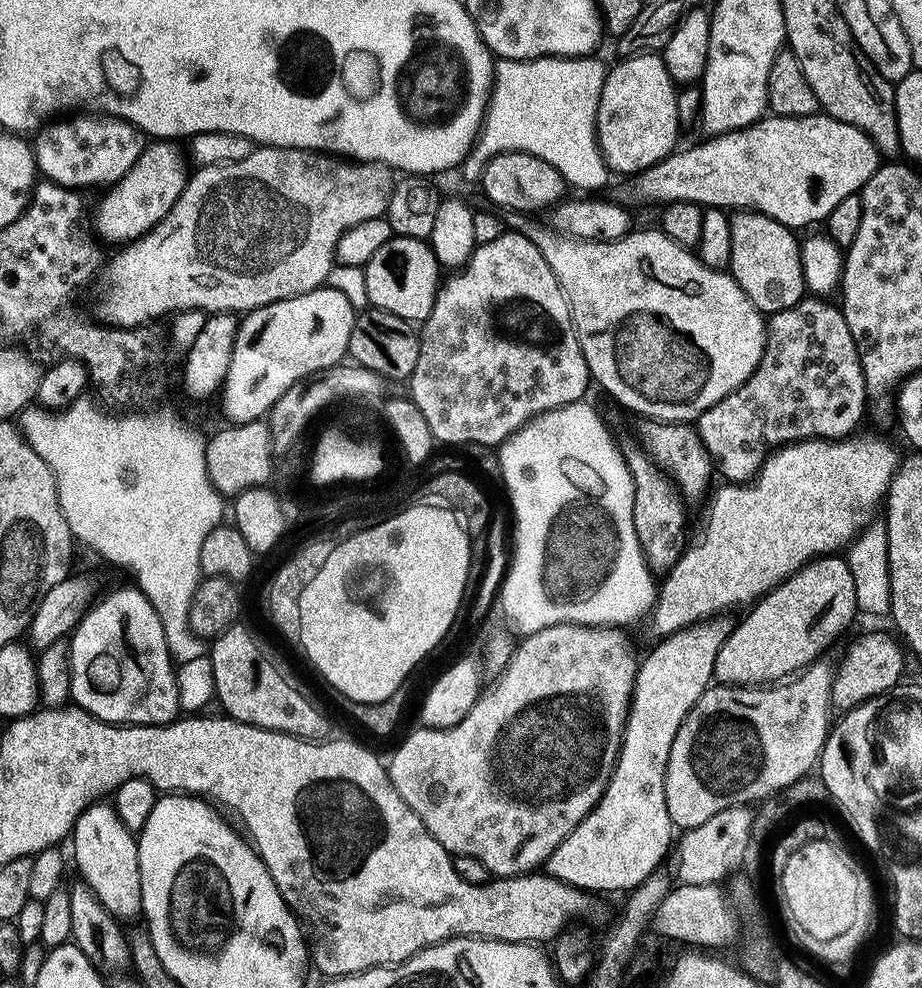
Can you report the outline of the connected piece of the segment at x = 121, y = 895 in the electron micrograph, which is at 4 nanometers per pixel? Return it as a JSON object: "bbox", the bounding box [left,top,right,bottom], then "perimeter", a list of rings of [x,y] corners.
{"bbox":[70,802,140,922],"perimeter":[[[97,802],[76,819],[76,827],[70,833],[70,845],[76,851],[76,868],[80,871],[79,879],[94,890],[94,894],[110,910],[110,914],[127,922],[131,916],[139,917],[140,906],[140,863],[138,862],[137,837],[118,818],[115,807],[108,802]]]}

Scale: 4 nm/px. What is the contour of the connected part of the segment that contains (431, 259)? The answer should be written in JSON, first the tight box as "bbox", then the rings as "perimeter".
{"bbox":[363,236,442,322],"perimeter":[[[393,236],[363,269],[371,307],[398,314],[398,318],[413,322],[423,322],[428,317],[442,284],[442,266],[436,261],[428,240]]]}

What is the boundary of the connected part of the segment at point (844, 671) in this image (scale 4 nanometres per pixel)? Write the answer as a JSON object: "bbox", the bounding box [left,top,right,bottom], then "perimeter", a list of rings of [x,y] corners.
{"bbox":[832,631,905,712],"perimeter":[[[891,631],[864,632],[844,652],[844,657],[834,668],[832,677],[832,708],[841,712],[849,712],[862,702],[882,695],[901,683],[904,672],[905,651],[899,639]]]}

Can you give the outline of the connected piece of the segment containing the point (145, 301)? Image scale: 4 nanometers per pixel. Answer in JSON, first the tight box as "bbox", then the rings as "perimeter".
{"bbox":[96,146,397,328],"perimeter":[[[256,146],[246,158],[229,164],[205,164],[197,167],[188,177],[188,185],[182,190],[178,202],[149,230],[145,236],[125,243],[119,249],[116,257],[109,259],[106,271],[103,273],[104,285],[100,288],[100,301],[96,304],[96,312],[101,321],[117,328],[138,328],[151,325],[159,316],[171,317],[181,312],[231,312],[243,314],[253,312],[267,304],[273,304],[286,298],[294,298],[298,294],[306,294],[310,290],[321,287],[331,274],[336,264],[336,247],[346,230],[358,226],[358,222],[366,222],[370,218],[381,218],[387,213],[392,189],[397,184],[397,177],[393,169],[385,164],[370,164],[367,162],[353,162],[348,158],[337,158],[332,154],[313,152],[307,148],[274,148],[271,146]]]}

